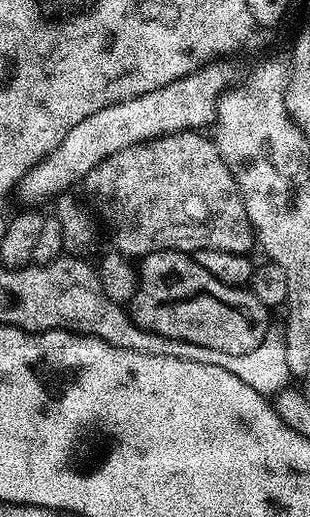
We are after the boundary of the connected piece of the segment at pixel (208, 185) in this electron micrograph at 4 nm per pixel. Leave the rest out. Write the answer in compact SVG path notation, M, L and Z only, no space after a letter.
M188 131L154 137L151 141L117 151L117 155L109 155L83 178L81 188L91 196L89 201L94 212L104 226L107 224L111 228L114 252L122 253L128 259L142 259L166 249L176 249L188 255L194 255L198 249L246 254L252 252L251 220L245 211L237 183L221 159L214 140L210 136L203 136L207 135Z

